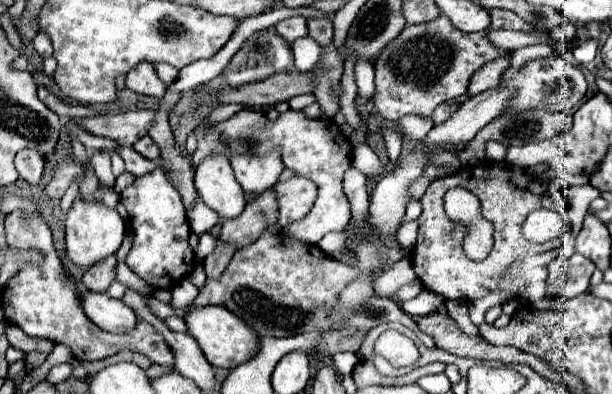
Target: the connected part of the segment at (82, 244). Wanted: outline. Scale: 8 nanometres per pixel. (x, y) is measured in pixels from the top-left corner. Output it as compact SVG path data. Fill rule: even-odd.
M76 199L66 215L66 251L78 267L90 267L106 255L118 251L124 237L124 229L126 223L116 209L106 207L102 201Z

